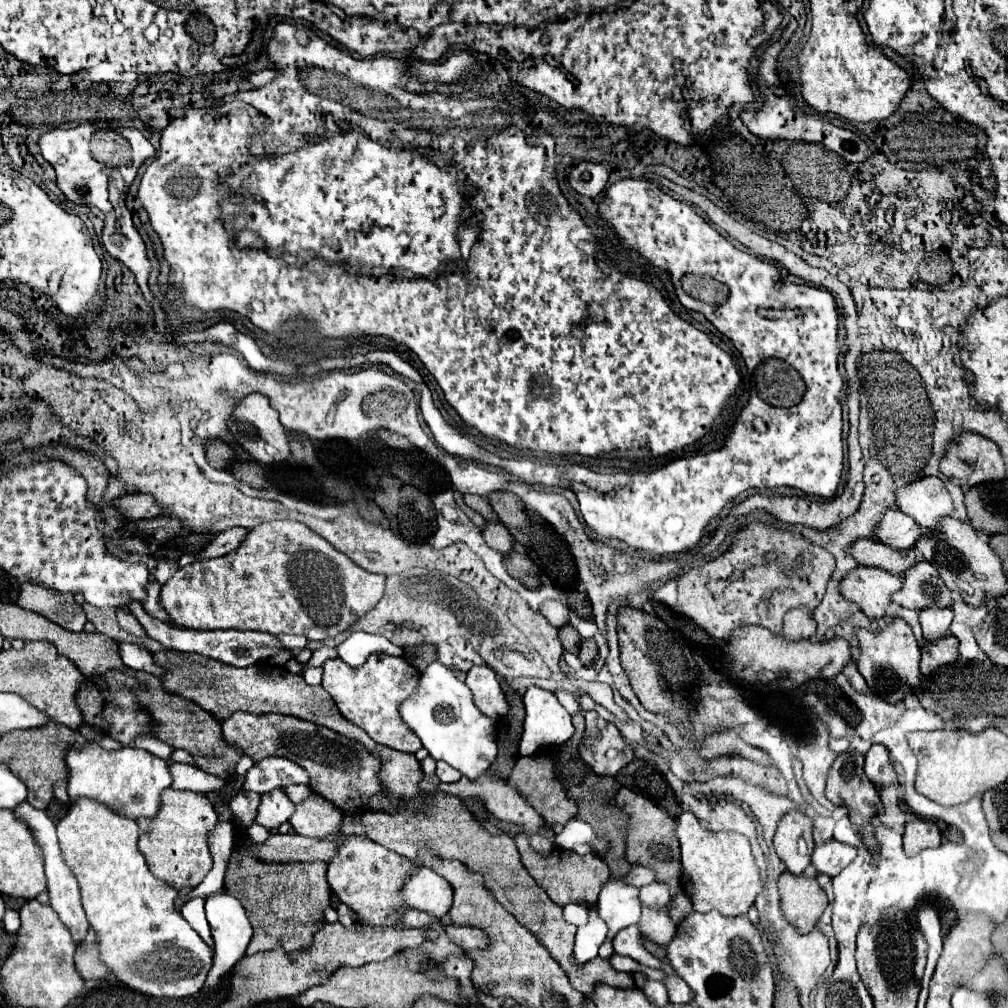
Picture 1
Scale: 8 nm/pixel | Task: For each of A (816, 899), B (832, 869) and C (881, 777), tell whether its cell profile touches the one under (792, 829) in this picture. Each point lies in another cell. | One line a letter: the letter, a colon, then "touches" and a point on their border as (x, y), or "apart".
A: touches (792, 872)
B: touches (812, 854)
C: apart

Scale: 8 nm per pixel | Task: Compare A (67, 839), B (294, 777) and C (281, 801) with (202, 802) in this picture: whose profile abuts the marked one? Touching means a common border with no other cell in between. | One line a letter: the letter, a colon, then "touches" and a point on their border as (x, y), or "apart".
A: touches (147, 863)
B: apart
C: apart

